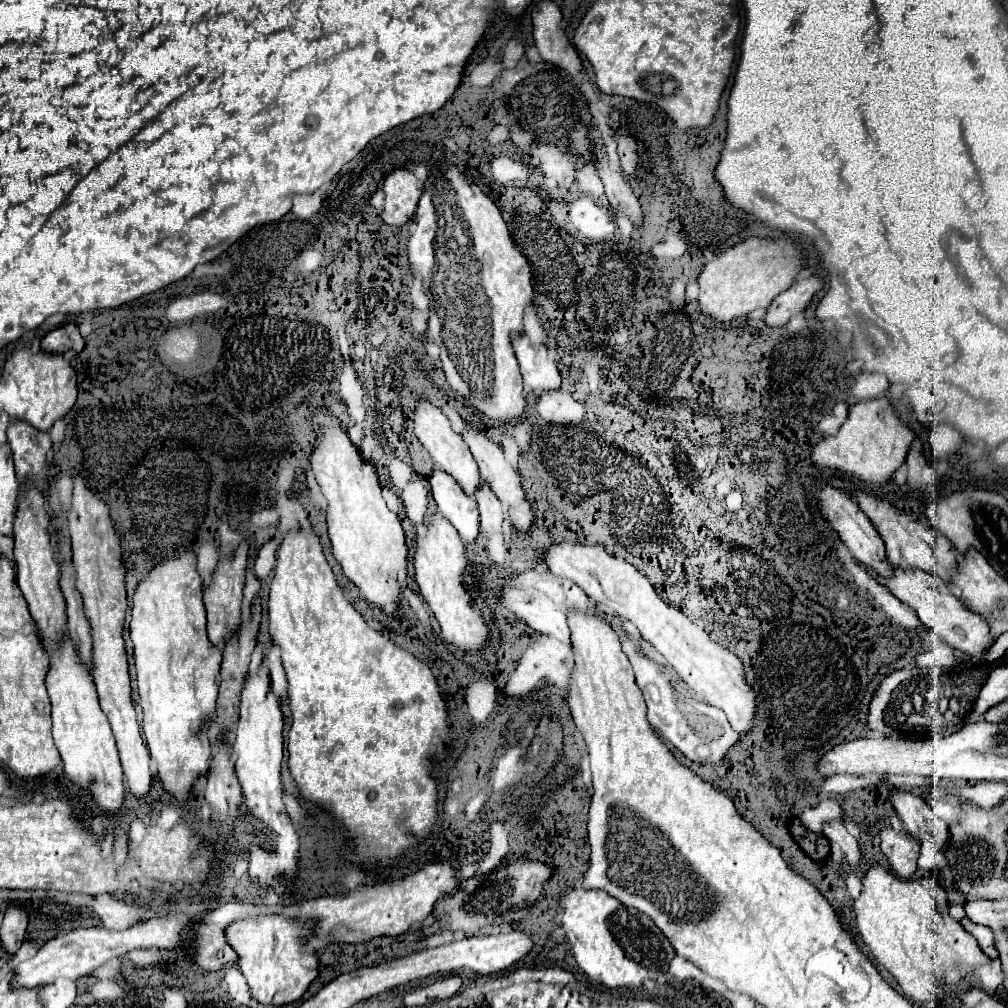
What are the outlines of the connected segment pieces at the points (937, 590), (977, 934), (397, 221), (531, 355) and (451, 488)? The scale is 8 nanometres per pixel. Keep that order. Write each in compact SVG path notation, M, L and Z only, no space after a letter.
M856 562L856 564L862 570L866 570L892 596L896 596L900 602L910 606L916 612L916 616L920 618L920 622L924 622L932 632L942 636L944 642L962 650L970 658L980 658L984 654L984 650L988 650L994 644L994 636L990 634L990 624L988 624L986 616L972 612L964 604L964 600L954 596L950 586L944 580L940 580L938 576L932 576L928 572L916 572L916 570L904 572L902 568L896 568L896 566L892 566L892 576L876 576L872 572L872 568L864 568L864 564L860 564L860 562Z
M962 918L960 920L960 924L978 940L978 946L980 946L980 950L990 958L990 960L994 960L996 958L996 948L994 948L994 932L990 930L990 928L984 928L984 926L980 926L980 924L974 924L974 922L970 922L968 918Z
M398 168L384 179L384 208L382 208L382 220L388 226L404 226L422 196L424 184L414 176L412 172L404 168Z
M526 332L512 336L512 344L520 362L526 390L532 390L538 396L544 390L560 388L558 366L548 358L548 348L544 344L532 344Z
M434 468L430 476L432 498L438 504L438 510L450 520L458 530L464 544L470 544L478 536L478 508L476 502L460 490L460 484L448 476L448 472Z

